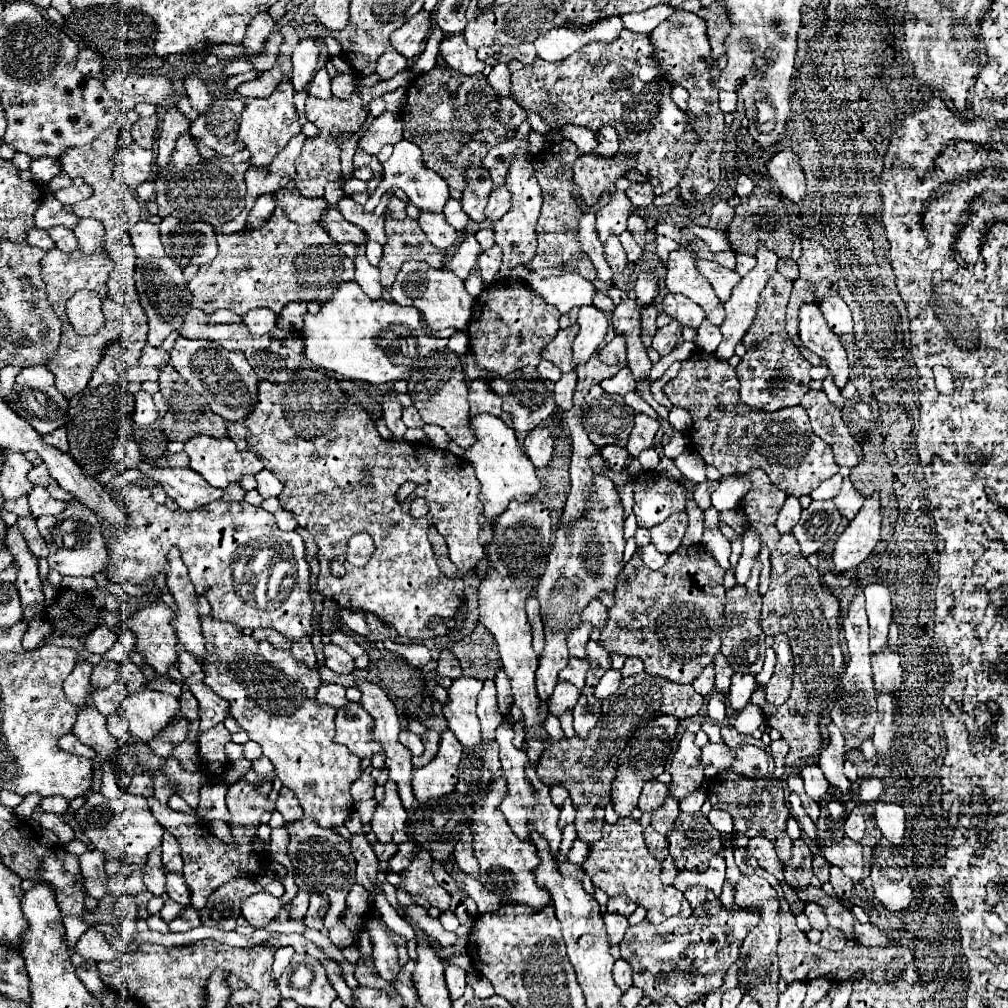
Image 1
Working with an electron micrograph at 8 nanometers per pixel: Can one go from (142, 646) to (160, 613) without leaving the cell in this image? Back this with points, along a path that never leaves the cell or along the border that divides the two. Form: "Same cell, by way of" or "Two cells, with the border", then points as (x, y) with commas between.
Same cell, by way of (155, 633)

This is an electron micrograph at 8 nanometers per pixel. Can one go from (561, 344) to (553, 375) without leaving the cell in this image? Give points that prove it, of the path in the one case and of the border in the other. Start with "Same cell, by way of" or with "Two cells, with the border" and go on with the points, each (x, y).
Two cells, with the border (542, 359), (549, 360), (549, 362), (555, 364), (555, 366), (557, 366), (557, 368), (559, 368), (559, 370), (561, 370), (562, 373)

